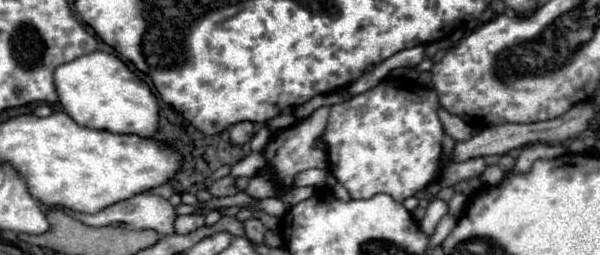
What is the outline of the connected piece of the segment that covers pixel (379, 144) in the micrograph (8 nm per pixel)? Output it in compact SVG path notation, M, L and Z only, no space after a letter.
M388 81L368 89L344 103L332 105L328 127L324 131L324 141L328 145L330 171L342 183L352 199L370 199L372 195L386 193L396 201L404 201L418 191L426 189L440 175L438 157L442 153L442 123L436 115L438 97L434 89L414 87L400 89L396 85L388 85Z

